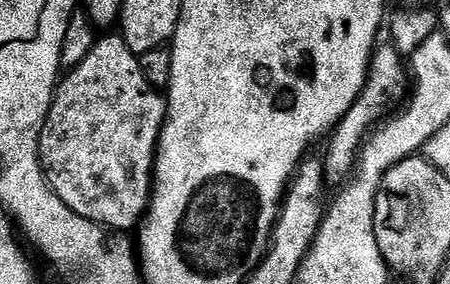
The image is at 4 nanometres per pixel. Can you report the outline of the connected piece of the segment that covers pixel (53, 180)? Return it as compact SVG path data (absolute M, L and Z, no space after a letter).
M114 35L107 36L104 40L103 37L96 39L93 50L89 50L89 54L85 54L85 60L75 68L70 69L60 79L55 89L55 97L51 103L51 109L45 118L45 126L41 130L39 161L49 186L57 194L57 198L61 198L61 202L65 202L65 206L69 206L69 210L81 214L81 218L89 218L93 222L103 225L104 228L131 230L127 228L133 227L132 229L134 229L142 221L143 217L147 215L147 206L151 203L155 158L159 147L159 132L163 128L164 120L167 118L167 101L164 93L152 86L149 80L145 78L145 74L139 65L139 58L132 54L129 46L125 46L122 35Z

